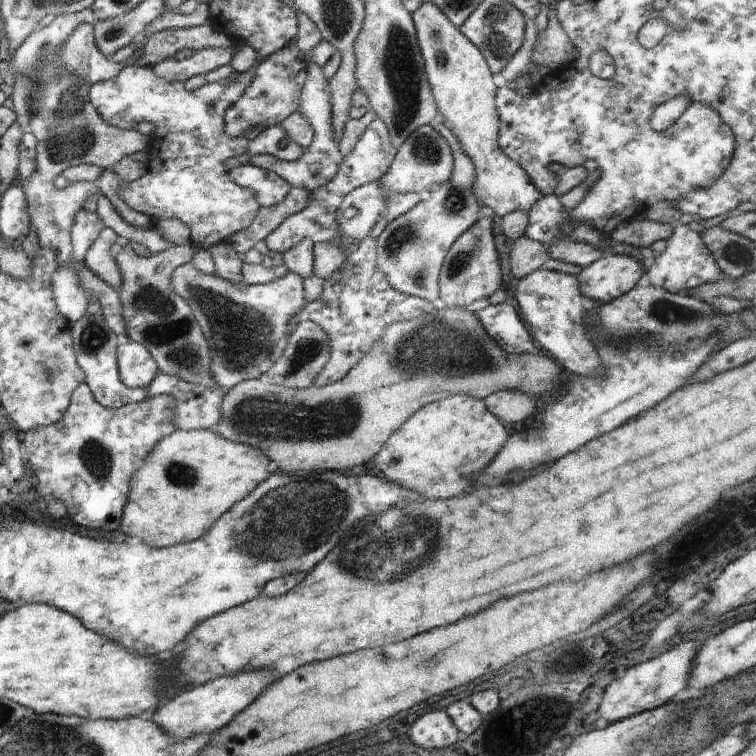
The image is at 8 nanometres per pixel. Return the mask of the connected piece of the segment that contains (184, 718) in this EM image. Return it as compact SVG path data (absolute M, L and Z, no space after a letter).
M258 668L256 671L237 673L218 677L186 690L179 696L169 700L168 704L159 706L153 711L152 721L177 741L189 739L194 735L212 735L224 728L240 711L243 711L266 687L278 679L275 672Z

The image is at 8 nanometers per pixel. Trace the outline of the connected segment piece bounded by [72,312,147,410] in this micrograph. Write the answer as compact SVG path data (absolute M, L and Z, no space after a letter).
M101 313L82 315L72 323L73 348L76 350L78 366L84 371L85 383L90 387L94 400L109 409L117 409L128 403L137 403L144 400L147 389L128 388L119 377L117 365L117 346L121 338L116 336L108 326Z

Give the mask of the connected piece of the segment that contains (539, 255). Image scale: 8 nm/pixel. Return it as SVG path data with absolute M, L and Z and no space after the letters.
M525 234L513 241L509 255L511 273L520 280L542 267L548 257L549 247L544 243L528 238Z

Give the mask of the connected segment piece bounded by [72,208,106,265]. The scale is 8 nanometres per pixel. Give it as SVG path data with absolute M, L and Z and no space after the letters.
M80 209L75 216L72 228L73 259L79 263L83 262L85 252L90 245L98 238L100 231L106 227L97 211L87 212Z

